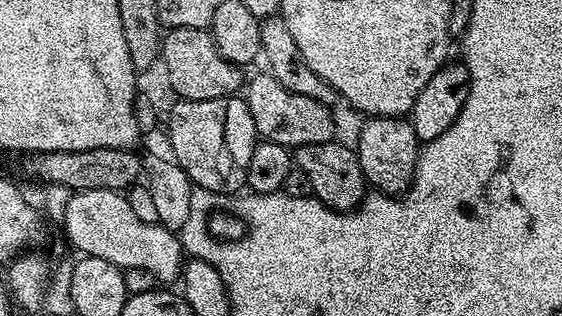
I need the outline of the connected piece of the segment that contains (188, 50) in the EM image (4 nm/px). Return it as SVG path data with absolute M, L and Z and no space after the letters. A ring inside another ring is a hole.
M175 27L166 30L160 40L159 59L162 64L165 62L169 87L177 94L178 100L211 101L236 96L242 90L242 68L222 57L208 30L199 27Z

